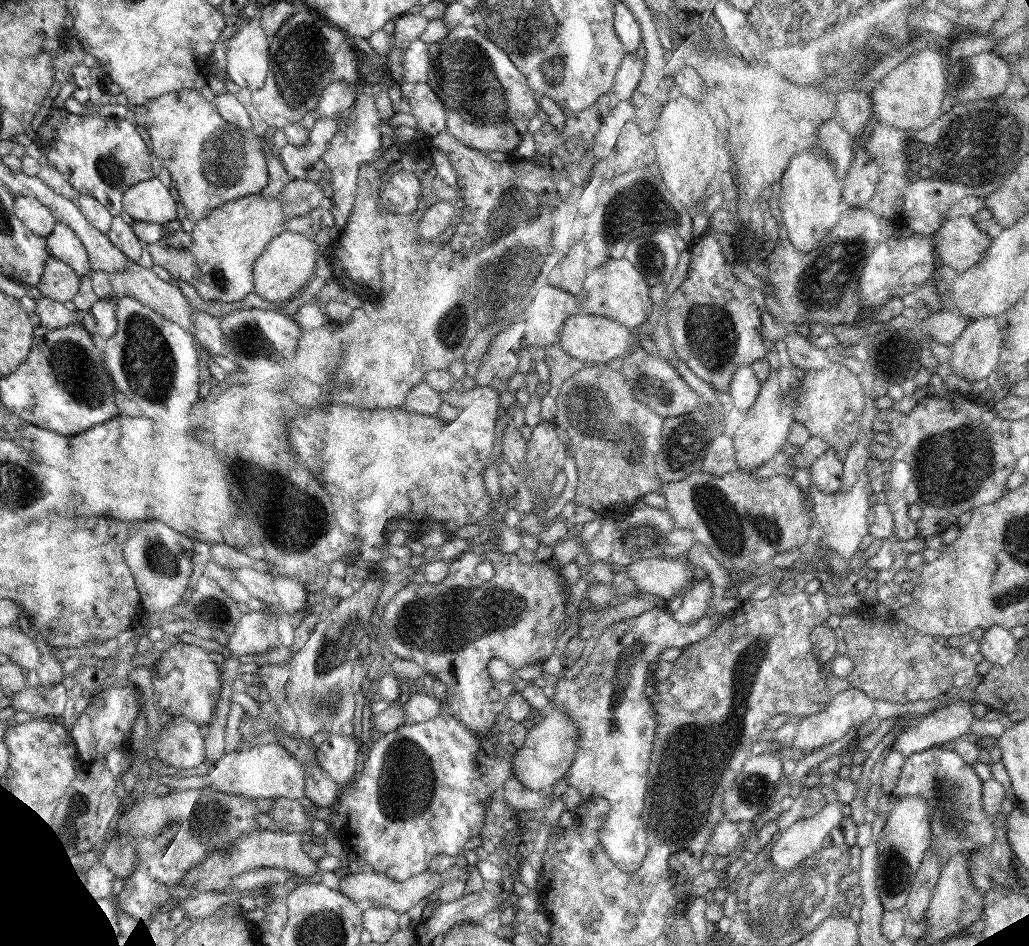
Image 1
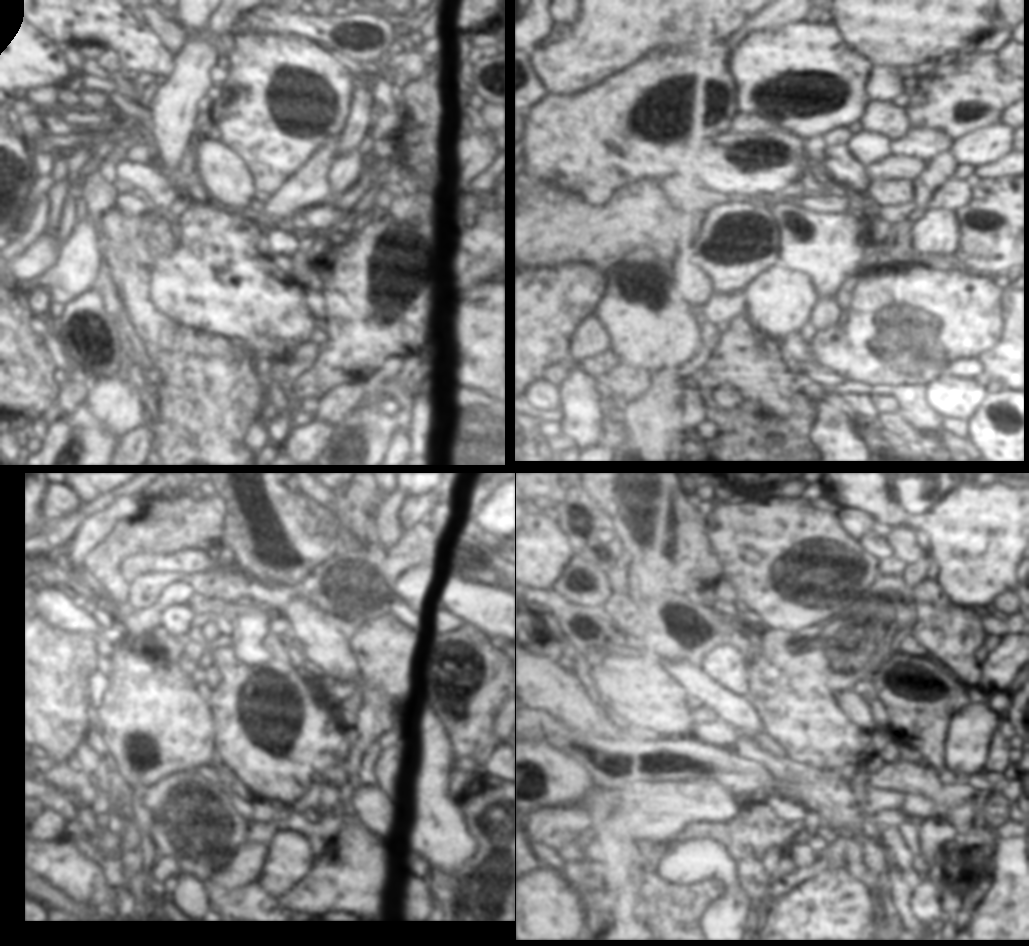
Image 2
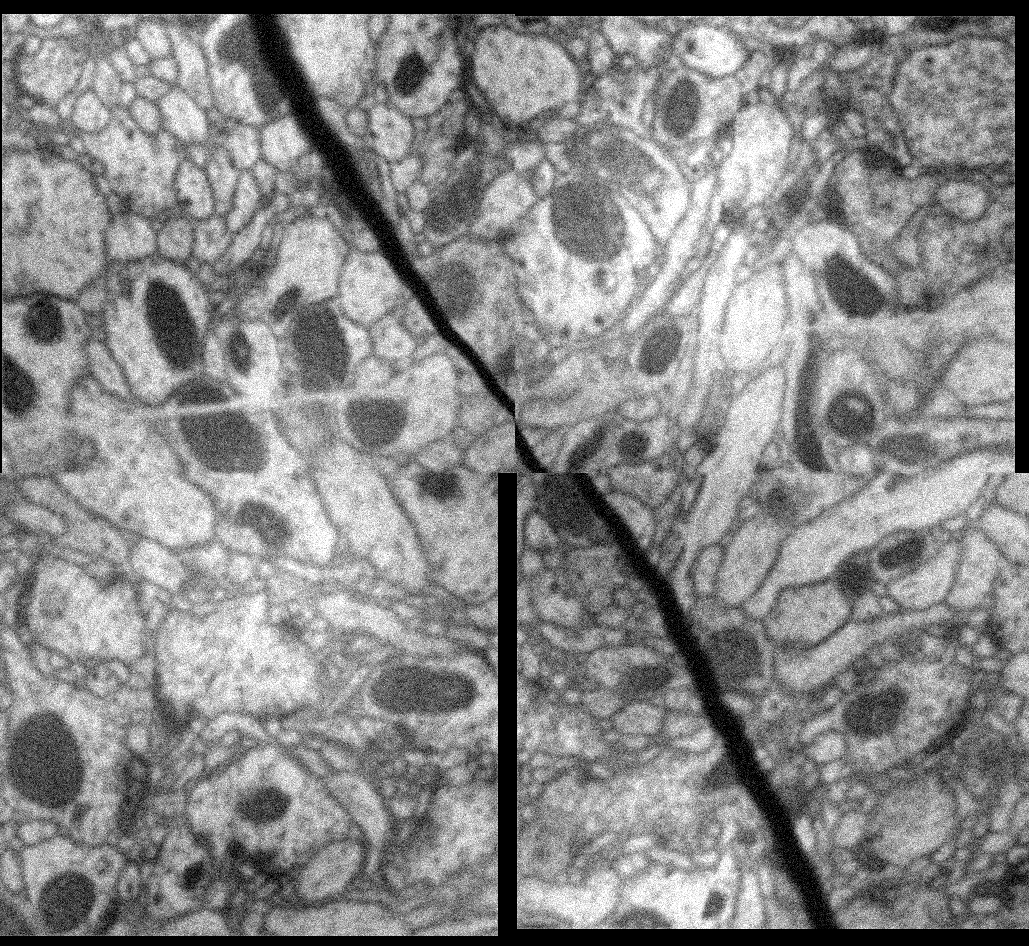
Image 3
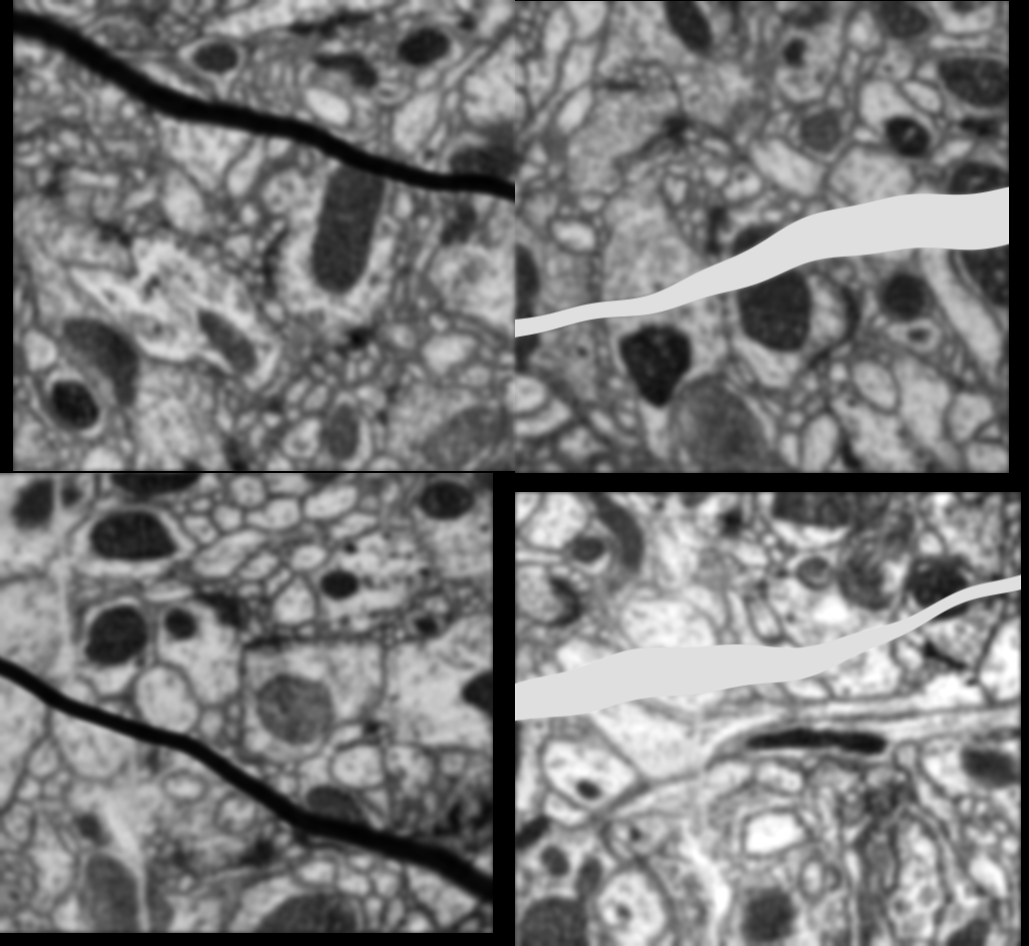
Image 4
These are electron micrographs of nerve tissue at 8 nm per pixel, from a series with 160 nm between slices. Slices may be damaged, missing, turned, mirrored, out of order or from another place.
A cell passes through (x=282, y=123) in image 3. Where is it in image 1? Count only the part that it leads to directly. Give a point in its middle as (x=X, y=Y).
(x=149, y=198)

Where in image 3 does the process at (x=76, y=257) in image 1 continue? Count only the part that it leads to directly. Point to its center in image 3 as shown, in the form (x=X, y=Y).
(x=194, y=194)

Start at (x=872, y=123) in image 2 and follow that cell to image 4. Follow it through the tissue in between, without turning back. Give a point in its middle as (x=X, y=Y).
(x=249, y=490)

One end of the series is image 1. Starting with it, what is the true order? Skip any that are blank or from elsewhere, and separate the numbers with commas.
1, 4, 2, 3

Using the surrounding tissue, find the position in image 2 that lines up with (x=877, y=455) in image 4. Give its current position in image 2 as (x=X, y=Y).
(x=353, y=870)

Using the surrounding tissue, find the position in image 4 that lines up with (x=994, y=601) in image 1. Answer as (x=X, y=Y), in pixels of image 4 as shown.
(x=622, y=252)

